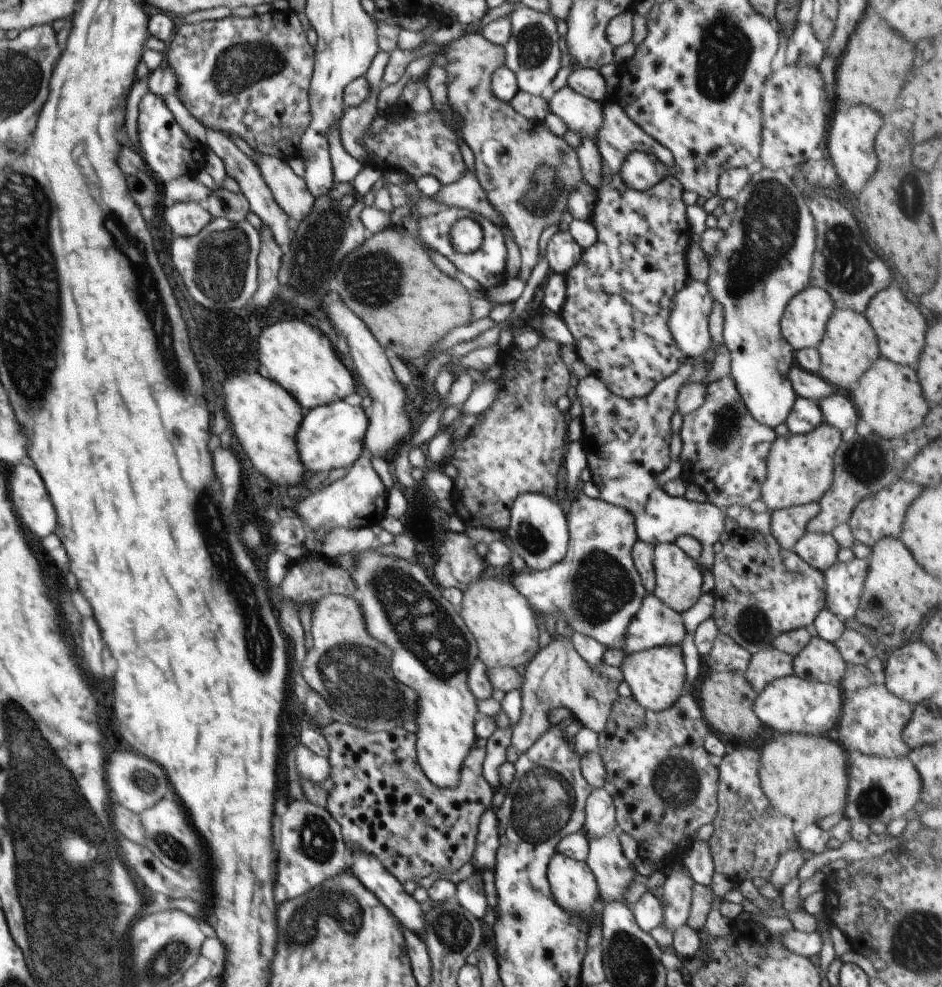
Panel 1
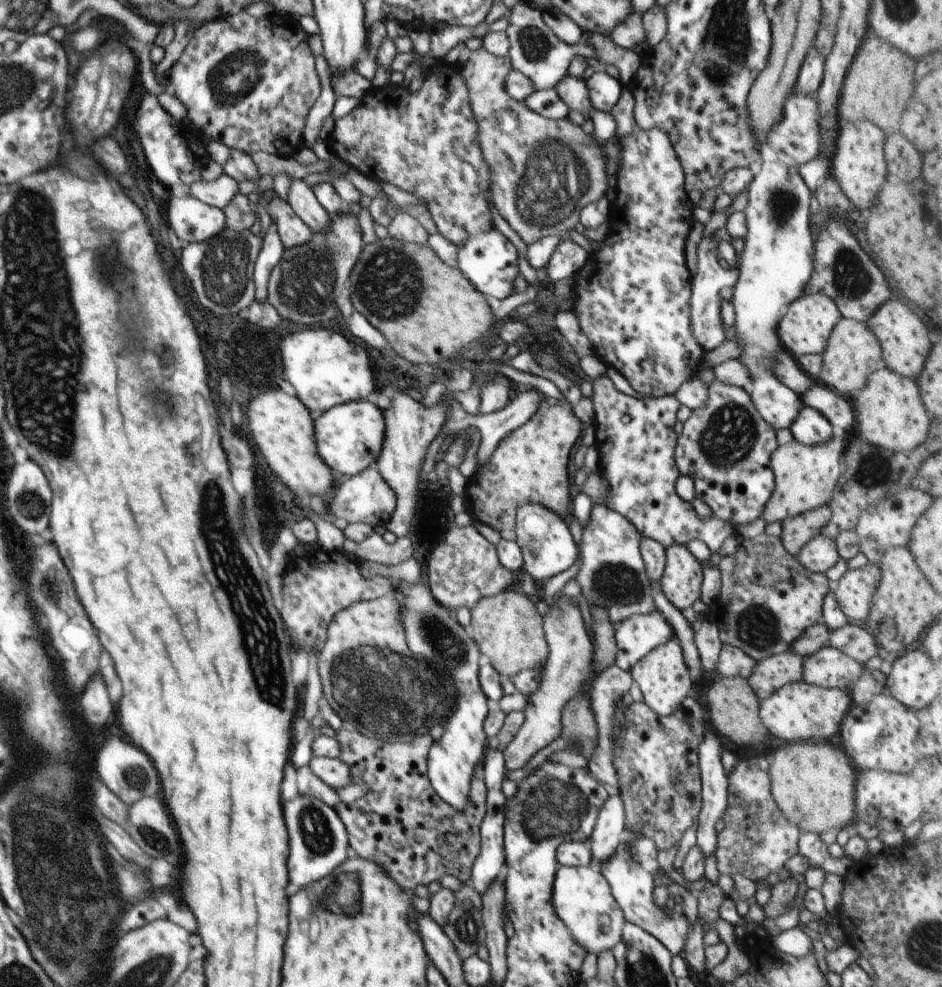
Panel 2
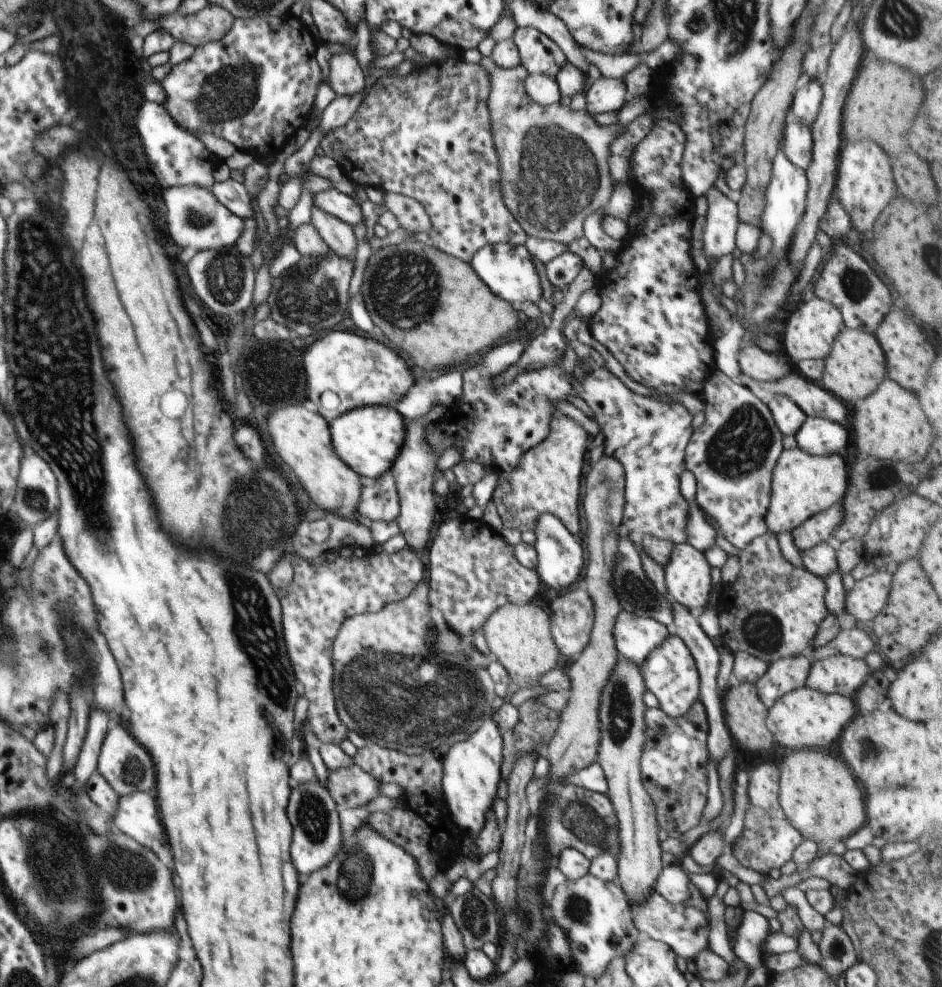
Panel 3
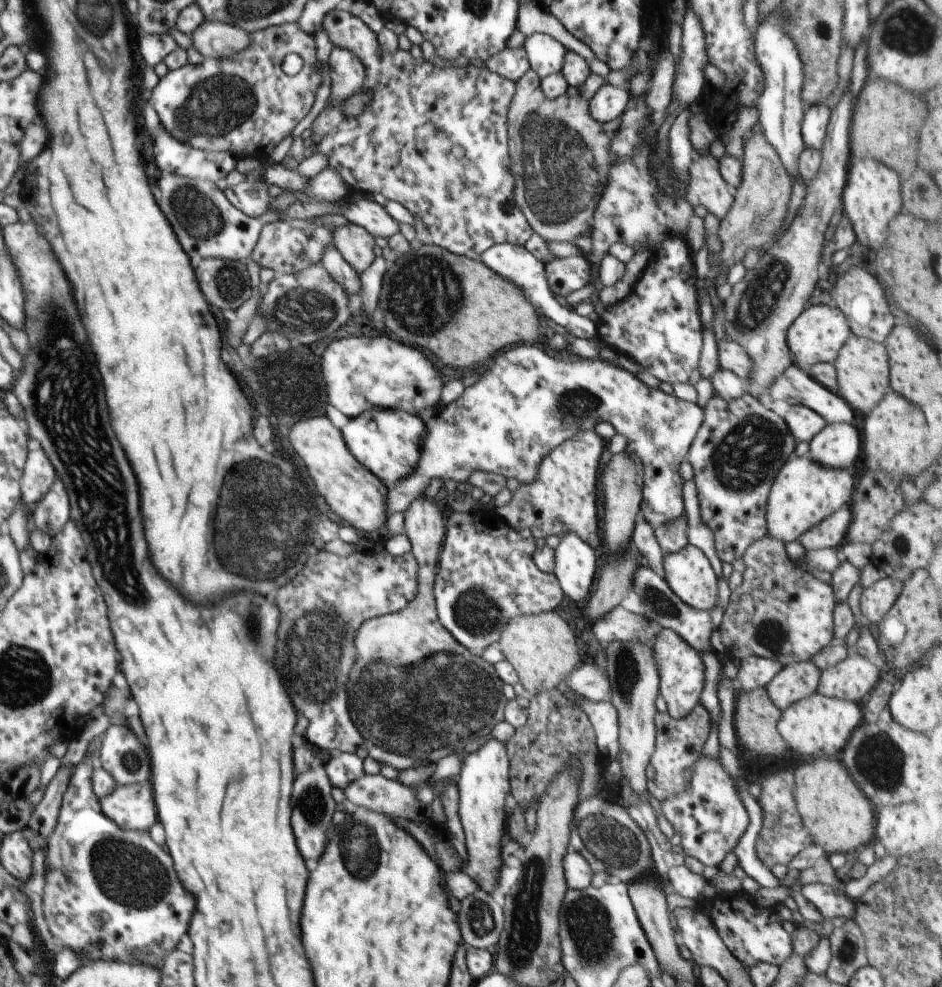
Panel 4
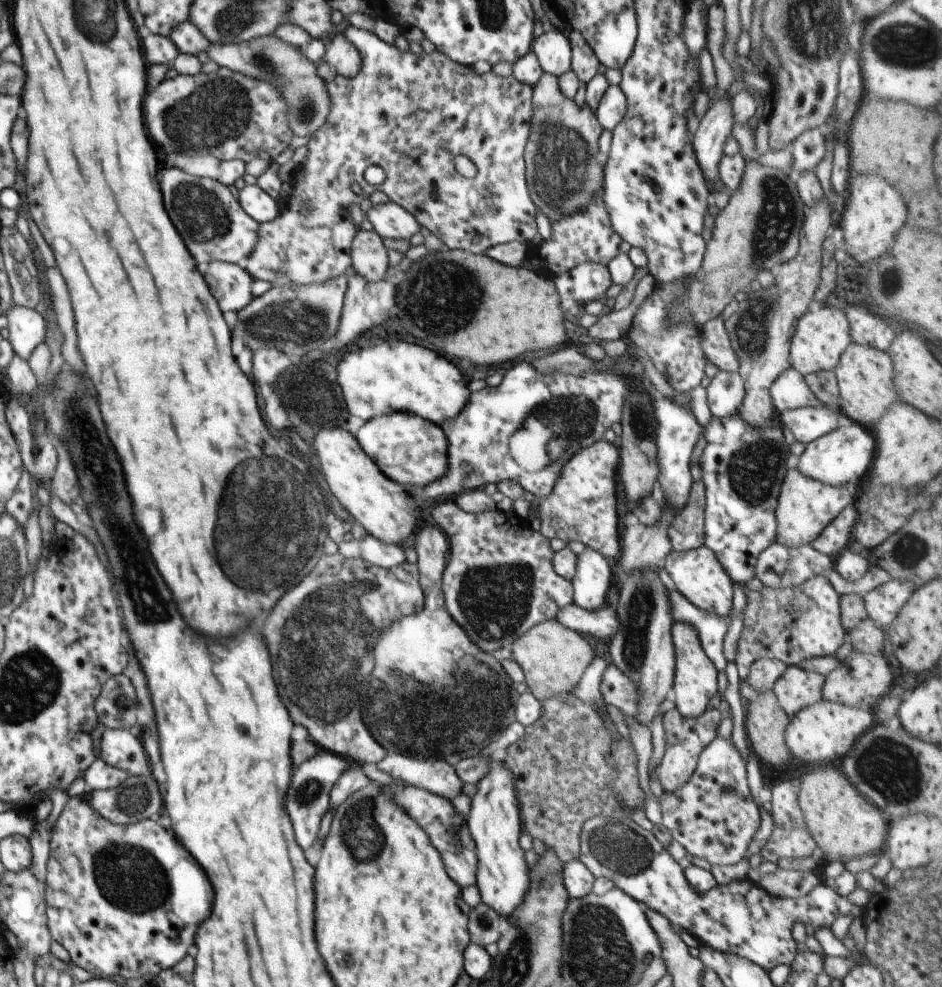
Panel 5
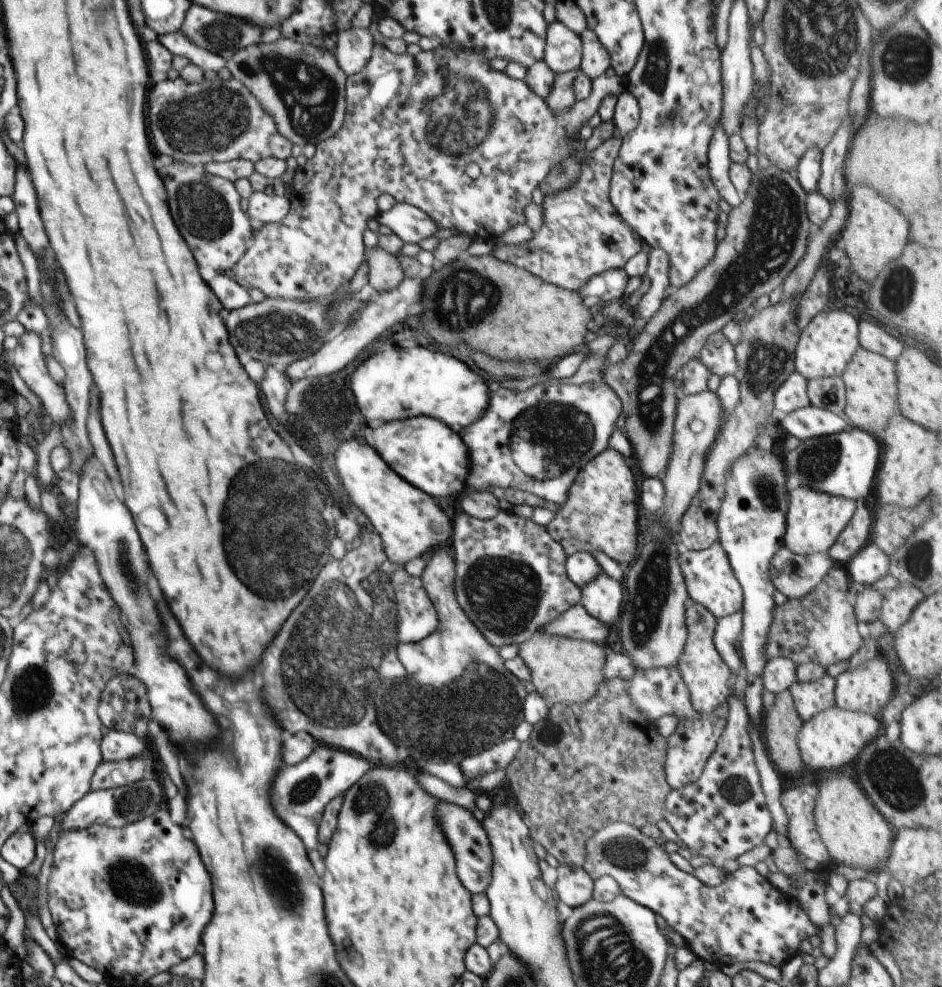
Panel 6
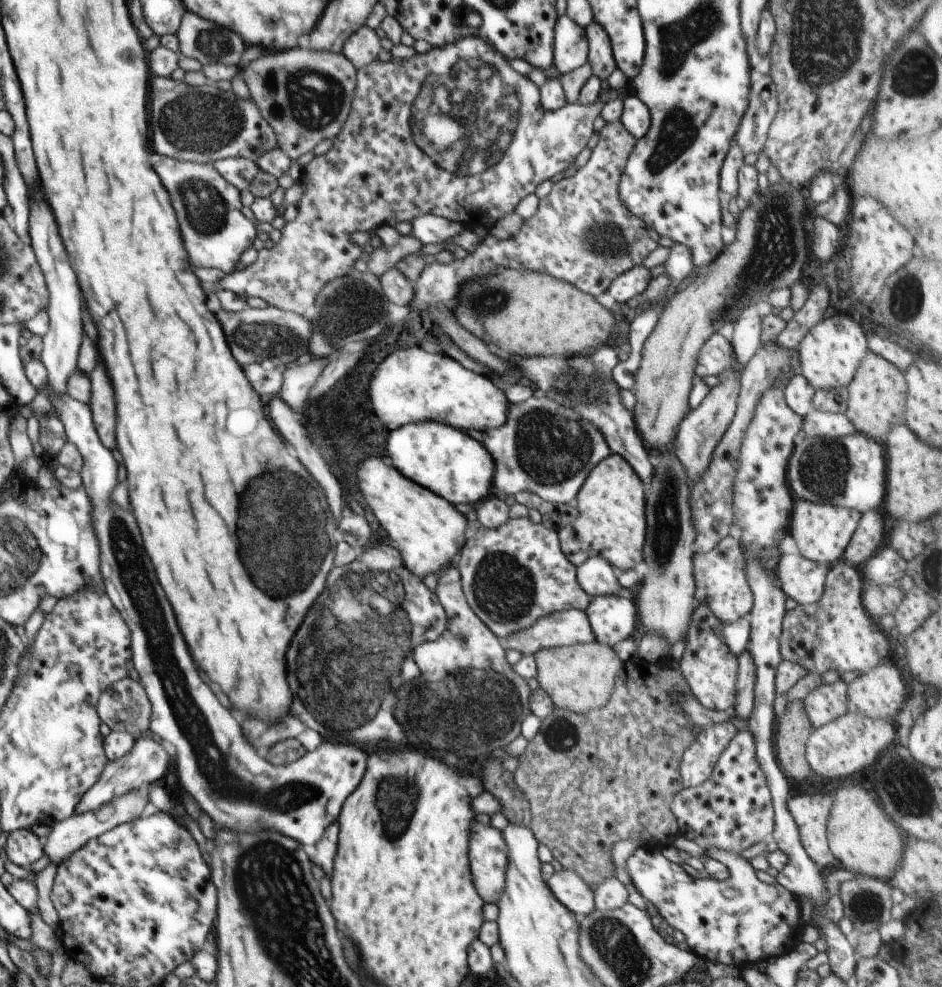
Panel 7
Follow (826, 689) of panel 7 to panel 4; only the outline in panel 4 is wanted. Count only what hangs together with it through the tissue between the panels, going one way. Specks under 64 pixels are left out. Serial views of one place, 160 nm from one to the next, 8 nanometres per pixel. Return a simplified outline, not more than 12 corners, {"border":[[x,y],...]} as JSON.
{"border":[[812,661],[783,666],[765,689],[782,712],[816,693]]}

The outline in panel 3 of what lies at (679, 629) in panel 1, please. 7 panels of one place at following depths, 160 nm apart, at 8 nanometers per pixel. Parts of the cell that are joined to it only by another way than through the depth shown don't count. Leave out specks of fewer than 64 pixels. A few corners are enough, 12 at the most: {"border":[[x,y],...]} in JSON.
{"border":[[622,610],[613,635],[620,655],[640,666],[673,631]]}

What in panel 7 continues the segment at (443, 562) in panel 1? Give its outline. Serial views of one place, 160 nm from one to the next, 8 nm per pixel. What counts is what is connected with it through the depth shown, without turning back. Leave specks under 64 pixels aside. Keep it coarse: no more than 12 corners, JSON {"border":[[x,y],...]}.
{"border":[[529,517],[460,551],[467,603],[500,638],[585,611],[556,531]]}

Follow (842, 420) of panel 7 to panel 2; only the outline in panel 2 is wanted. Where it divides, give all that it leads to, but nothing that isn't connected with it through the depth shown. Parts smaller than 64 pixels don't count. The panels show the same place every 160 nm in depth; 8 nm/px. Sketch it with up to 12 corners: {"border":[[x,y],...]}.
{"border":[[763,161],[731,299],[738,360],[772,428],[804,406],[771,371],[813,271],[811,191]]}

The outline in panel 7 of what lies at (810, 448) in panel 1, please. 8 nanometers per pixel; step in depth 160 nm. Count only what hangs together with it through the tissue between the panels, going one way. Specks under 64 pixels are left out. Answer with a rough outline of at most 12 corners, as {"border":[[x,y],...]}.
{"border":[[796,498],[789,532],[802,556],[833,566],[861,512]]}

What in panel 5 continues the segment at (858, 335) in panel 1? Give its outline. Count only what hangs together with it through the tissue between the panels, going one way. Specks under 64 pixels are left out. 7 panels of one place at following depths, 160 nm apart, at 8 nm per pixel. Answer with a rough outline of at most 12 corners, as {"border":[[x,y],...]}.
{"border":[[852,342],[834,372],[847,422],[899,401],[886,351]]}

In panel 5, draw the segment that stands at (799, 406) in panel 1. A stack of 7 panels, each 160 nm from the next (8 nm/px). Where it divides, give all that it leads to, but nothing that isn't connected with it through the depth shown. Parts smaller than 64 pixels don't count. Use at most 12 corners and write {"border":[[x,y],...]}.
{"border":[[853,422],[806,444],[797,470],[853,487],[870,468],[874,438]]}

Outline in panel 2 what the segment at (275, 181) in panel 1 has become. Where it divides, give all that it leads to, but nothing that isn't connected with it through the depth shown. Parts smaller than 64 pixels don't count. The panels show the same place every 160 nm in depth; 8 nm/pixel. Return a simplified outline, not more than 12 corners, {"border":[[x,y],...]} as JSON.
{"border":[[293,178],[287,202],[314,233],[332,216],[304,180]]}

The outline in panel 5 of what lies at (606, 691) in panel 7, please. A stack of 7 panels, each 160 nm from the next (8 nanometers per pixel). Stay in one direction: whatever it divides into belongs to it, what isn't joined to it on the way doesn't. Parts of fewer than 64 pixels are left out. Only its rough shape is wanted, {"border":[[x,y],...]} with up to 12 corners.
{"border":[[557,619],[513,643],[529,693],[569,694],[595,655]]}

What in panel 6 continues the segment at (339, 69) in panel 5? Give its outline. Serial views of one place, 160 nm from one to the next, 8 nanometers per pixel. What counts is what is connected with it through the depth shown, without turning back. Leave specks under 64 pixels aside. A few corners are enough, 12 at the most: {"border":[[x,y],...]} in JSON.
{"border":[[366,28],[340,31],[334,58],[347,77],[372,57]]}

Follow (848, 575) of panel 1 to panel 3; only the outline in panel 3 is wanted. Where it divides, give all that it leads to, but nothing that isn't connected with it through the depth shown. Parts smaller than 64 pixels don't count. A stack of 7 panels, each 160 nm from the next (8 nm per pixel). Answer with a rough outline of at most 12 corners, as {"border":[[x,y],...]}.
{"border":[[884,571],[856,581],[845,610],[869,627],[882,613],[893,576]]}

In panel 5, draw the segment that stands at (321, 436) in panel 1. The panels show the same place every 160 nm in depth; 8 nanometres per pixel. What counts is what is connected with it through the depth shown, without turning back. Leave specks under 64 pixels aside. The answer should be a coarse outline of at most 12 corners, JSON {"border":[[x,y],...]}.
{"border":[[394,412],[354,438],[404,488],[446,474],[438,425]]}

